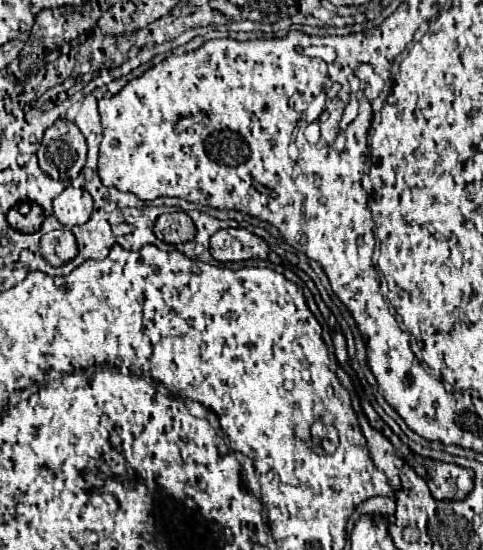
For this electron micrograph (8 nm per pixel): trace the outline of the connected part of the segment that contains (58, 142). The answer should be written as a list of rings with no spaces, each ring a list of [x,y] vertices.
[[[57,120],[47,128],[37,150],[39,168],[53,180],[75,180],[85,166],[85,156],[85,138],[69,120]]]

